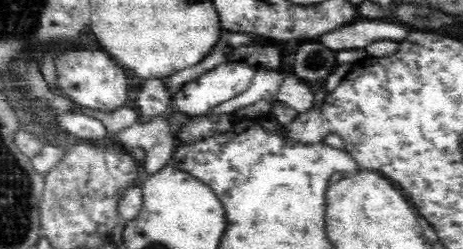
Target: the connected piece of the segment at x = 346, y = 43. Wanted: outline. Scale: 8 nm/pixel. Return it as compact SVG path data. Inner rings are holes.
M359 19L347 26L324 33L317 37L325 47L339 52L343 49L363 49L373 41L392 39L402 43L409 35L410 29L397 21L369 21Z

